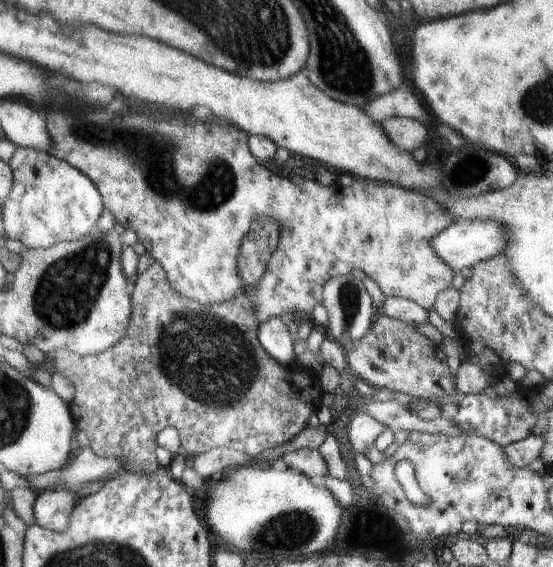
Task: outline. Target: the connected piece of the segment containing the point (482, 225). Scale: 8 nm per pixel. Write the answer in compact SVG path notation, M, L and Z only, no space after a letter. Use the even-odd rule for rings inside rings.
M458 220L433 239L433 248L456 273L464 267L471 268L478 262L504 254L508 242L508 230L505 230L504 224L490 220Z

